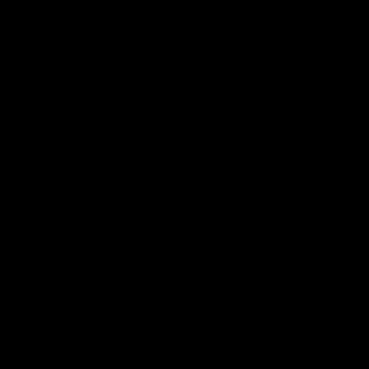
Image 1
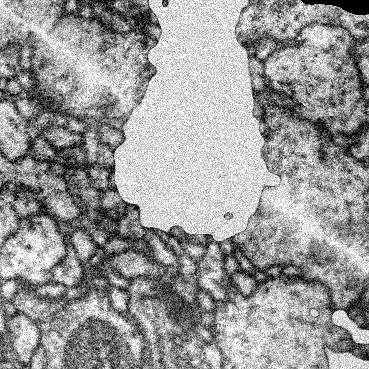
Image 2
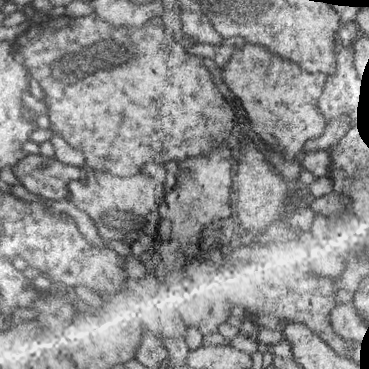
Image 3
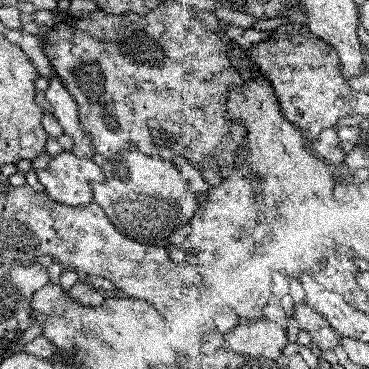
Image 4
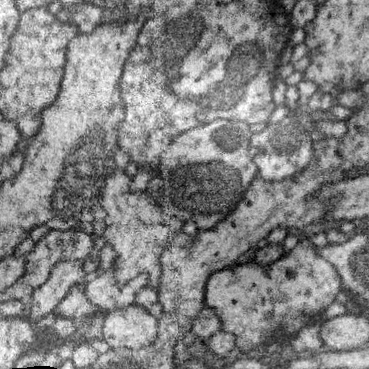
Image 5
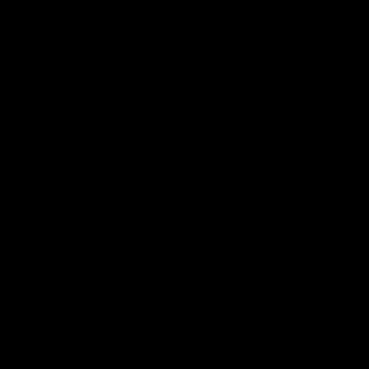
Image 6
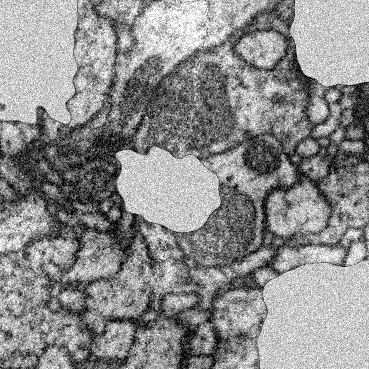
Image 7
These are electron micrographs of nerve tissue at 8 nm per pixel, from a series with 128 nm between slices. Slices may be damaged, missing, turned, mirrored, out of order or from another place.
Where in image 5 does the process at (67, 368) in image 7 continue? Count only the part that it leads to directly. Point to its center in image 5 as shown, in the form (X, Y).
(83, 355)

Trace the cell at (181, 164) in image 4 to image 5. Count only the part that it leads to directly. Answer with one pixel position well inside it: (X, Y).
(139, 183)

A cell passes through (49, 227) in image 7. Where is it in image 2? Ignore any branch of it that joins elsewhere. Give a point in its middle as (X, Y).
(45, 8)

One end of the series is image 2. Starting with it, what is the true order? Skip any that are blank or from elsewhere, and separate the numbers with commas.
2, 3, 4, 5, 7

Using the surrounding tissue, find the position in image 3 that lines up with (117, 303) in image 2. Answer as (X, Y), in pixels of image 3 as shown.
(28, 276)

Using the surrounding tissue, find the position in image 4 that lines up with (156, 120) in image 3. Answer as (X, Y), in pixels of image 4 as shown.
(178, 109)

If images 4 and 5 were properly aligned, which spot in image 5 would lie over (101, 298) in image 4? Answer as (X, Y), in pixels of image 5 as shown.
(255, 268)

